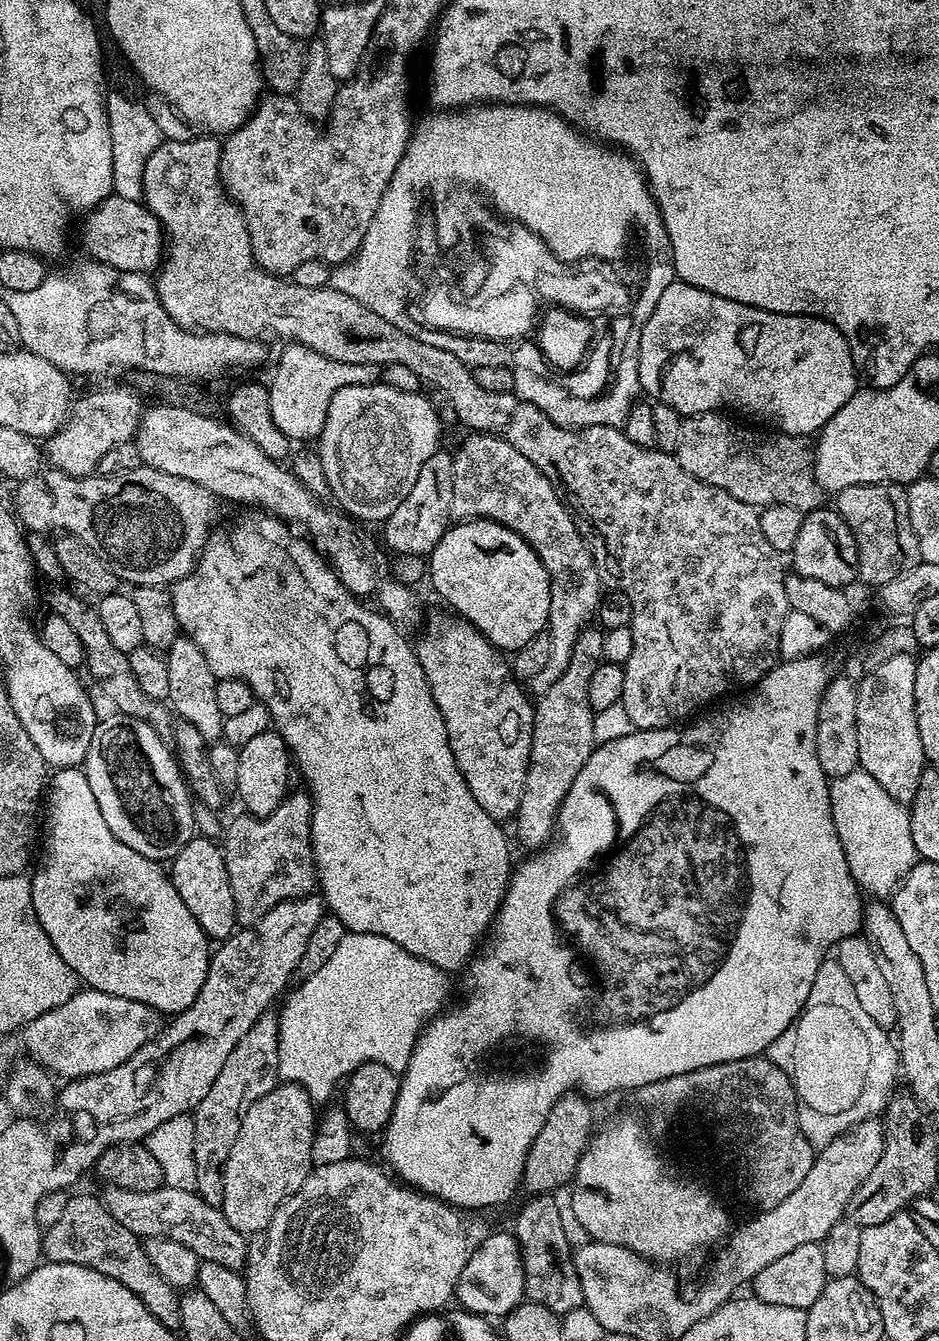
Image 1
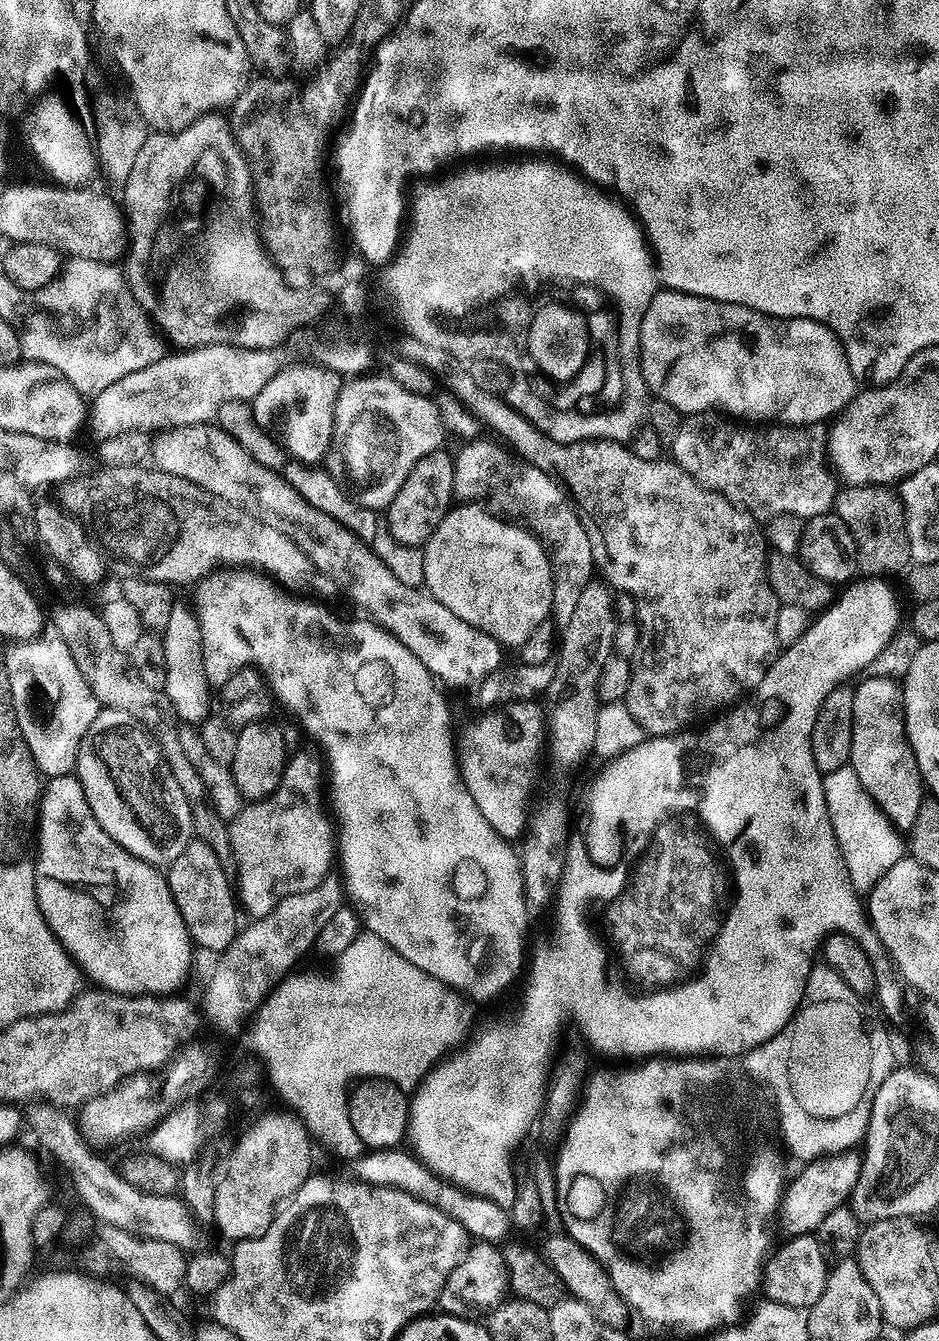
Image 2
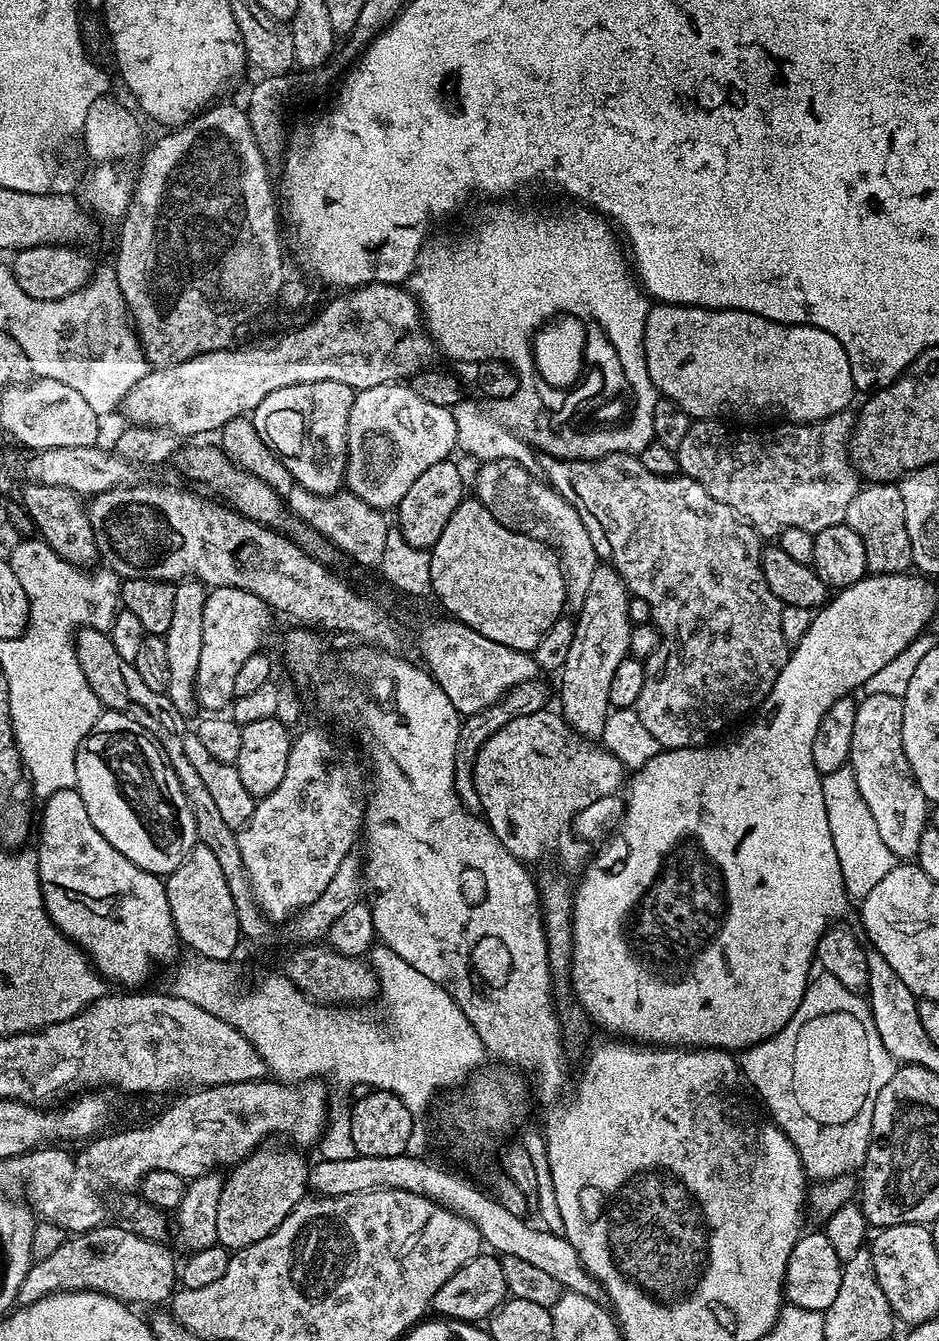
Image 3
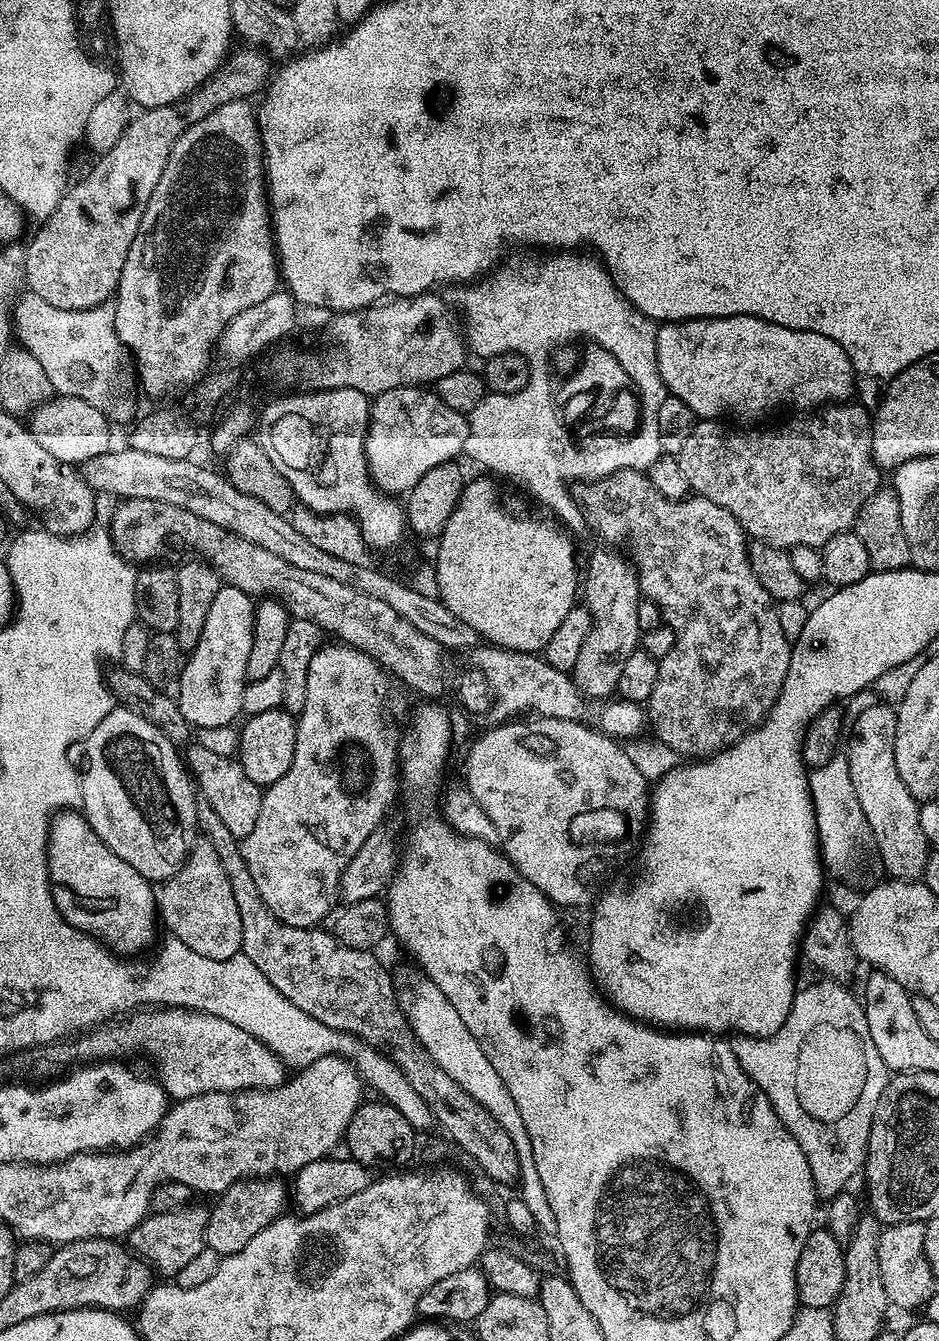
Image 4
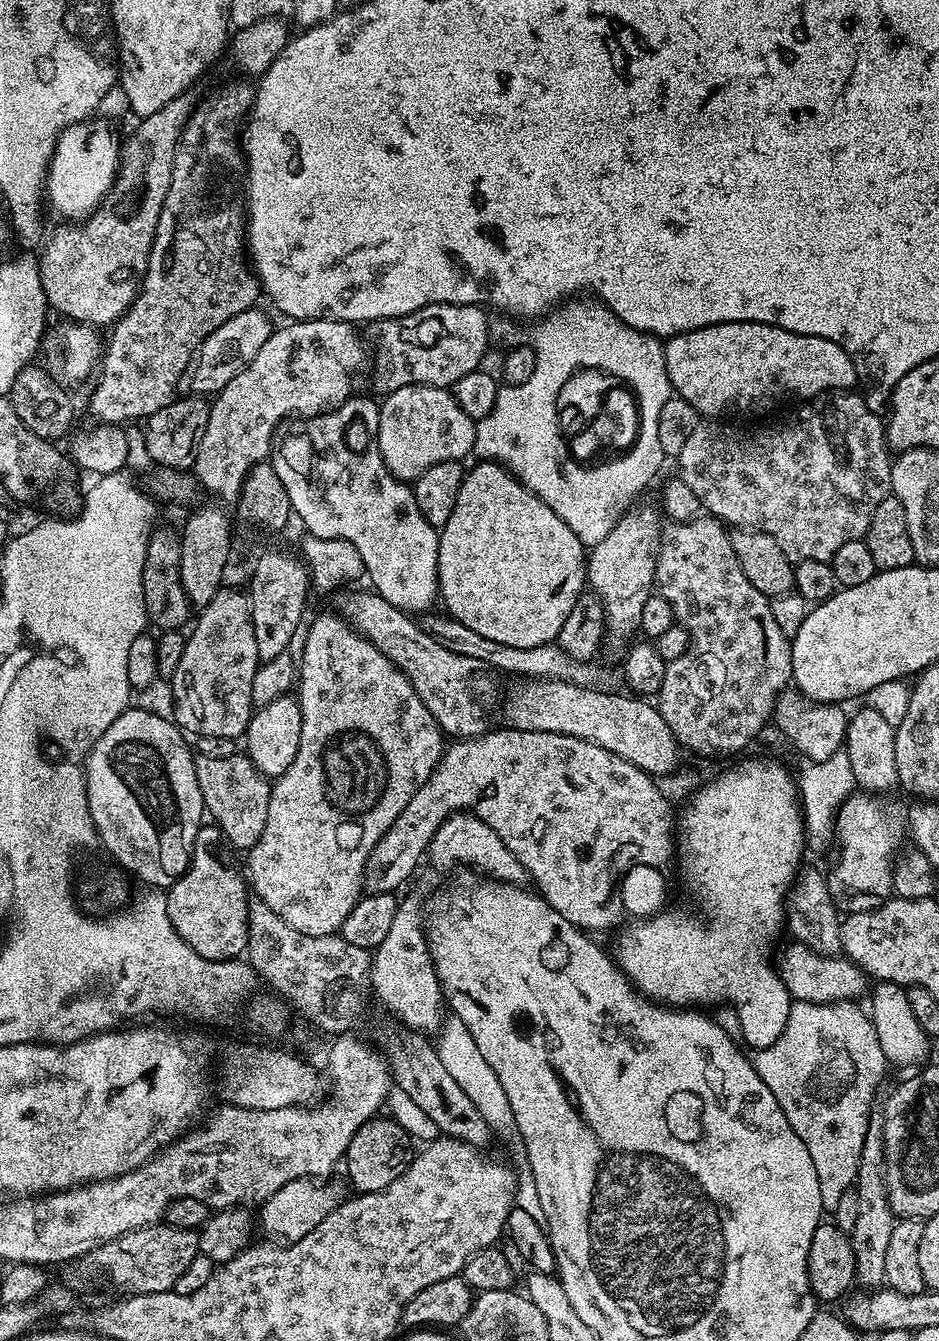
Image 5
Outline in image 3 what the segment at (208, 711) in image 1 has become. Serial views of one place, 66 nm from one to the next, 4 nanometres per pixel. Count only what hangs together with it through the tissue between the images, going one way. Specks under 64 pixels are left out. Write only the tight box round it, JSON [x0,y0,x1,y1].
[163,578,209,718]

